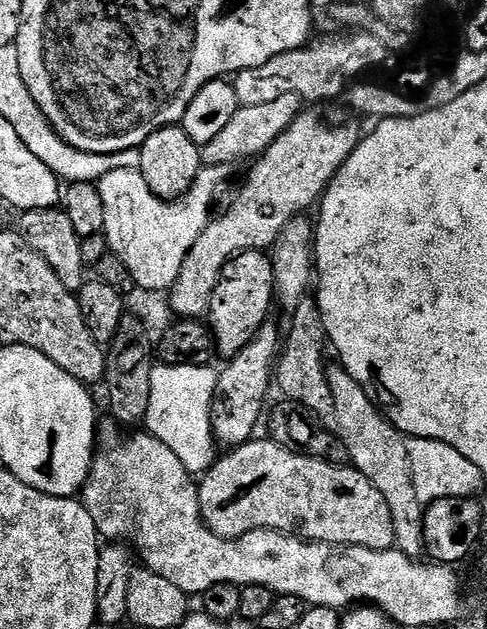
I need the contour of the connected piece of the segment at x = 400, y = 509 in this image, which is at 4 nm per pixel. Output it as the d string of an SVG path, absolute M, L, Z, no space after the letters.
M340 365L330 366L327 370L327 385L331 385L331 397L335 400L335 421L337 438L347 445L349 463L387 501L387 509L391 509L391 521L395 525L395 547L407 557L421 561L426 558L423 521L426 504L419 501L415 494L415 477L411 477L411 460L407 458L406 436L393 428L393 424L385 418L381 408L377 406L373 396L368 395Z

